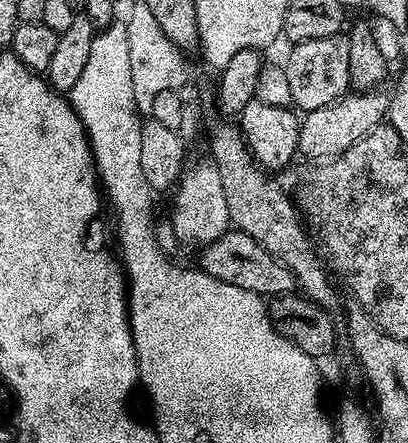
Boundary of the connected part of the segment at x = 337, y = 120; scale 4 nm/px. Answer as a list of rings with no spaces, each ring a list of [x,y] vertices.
[[[385,90],[346,94],[334,104],[304,113],[297,143],[298,153],[312,162],[324,162],[342,156],[347,149],[355,146],[355,142],[362,140],[371,129],[386,119],[390,99],[390,93]]]

